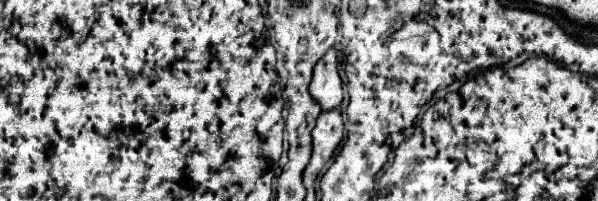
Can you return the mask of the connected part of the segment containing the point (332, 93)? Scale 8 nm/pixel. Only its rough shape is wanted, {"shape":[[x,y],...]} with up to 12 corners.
{"shape":[[336,51],[314,67],[310,93],[322,111],[342,103]]}

